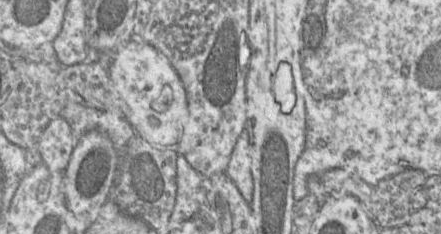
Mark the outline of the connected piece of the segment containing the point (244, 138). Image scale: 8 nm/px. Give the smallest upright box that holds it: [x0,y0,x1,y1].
[225,126,254,204]

